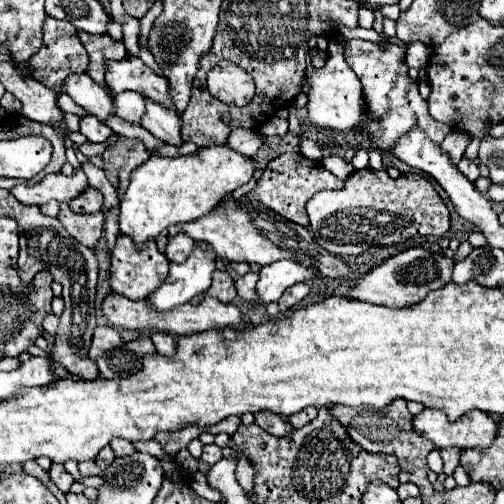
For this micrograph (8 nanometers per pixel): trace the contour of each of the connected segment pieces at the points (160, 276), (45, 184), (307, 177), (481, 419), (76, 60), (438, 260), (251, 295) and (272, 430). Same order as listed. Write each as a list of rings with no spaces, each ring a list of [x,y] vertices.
[[[129,236],[117,238],[117,244],[115,244],[113,256],[111,256],[111,268],[109,268],[109,282],[111,282],[113,292],[123,294],[133,300],[141,300],[141,298],[149,296],[151,292],[155,292],[165,282],[167,276],[169,276],[169,262],[157,250],[153,240],[145,242],[143,248],[137,248],[133,244],[133,240],[129,240]]]
[[[77,168],[71,176],[65,176],[61,172],[59,174],[49,174],[35,186],[19,184],[11,192],[23,204],[41,206],[41,204],[45,204],[49,200],[69,202],[71,198],[77,198],[87,186],[89,186],[89,182],[87,182],[87,176],[85,176],[83,168]]]
[[[281,154],[275,160],[271,160],[261,176],[261,180],[257,182],[257,188],[247,194],[247,198],[257,198],[261,204],[269,206],[271,210],[275,210],[277,214],[285,216],[285,220],[293,220],[301,226],[309,226],[307,214],[305,214],[305,204],[307,200],[317,194],[319,190],[341,190],[345,186],[345,182],[341,182],[337,176],[333,176],[329,170],[325,170],[325,166],[321,162],[313,162],[301,154]]]
[[[425,408],[413,418],[413,426],[437,448],[457,446],[485,450],[493,444],[493,438],[497,436],[497,422],[489,414],[477,410],[471,410],[459,420],[449,422],[445,412]]]
[[[47,18],[43,26],[43,48],[29,60],[29,74],[37,82],[45,84],[49,90],[55,94],[61,94],[63,90],[63,80],[71,74],[85,74],[89,66],[89,56],[87,50],[83,48],[77,30],[71,22],[61,22],[55,18]]]
[[[413,246],[383,260],[369,272],[357,276],[357,280],[353,280],[353,284],[349,286],[347,296],[379,306],[409,306],[411,302],[421,302],[427,296],[427,292],[445,286],[445,282],[451,280],[451,272],[453,272],[451,258],[445,258],[423,246]]]
[[[249,272],[249,274],[245,274],[245,276],[241,276],[241,278],[237,278],[235,280],[235,286],[237,286],[237,292],[239,292],[239,296],[241,298],[245,298],[245,300],[257,300],[257,280],[259,280],[259,274],[255,274],[255,272]]]
[[[257,412],[255,414],[255,422],[269,434],[273,436],[283,436],[283,434],[289,434],[289,430],[293,430],[289,426],[289,422],[285,422],[285,418],[281,418],[279,414],[275,412]]]

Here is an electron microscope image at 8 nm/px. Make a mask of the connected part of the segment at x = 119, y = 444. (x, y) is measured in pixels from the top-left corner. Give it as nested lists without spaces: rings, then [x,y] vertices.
[[[113,438],[113,440],[109,442],[109,446],[113,448],[115,456],[129,456],[129,454],[135,452],[133,444],[131,444],[129,440],[121,440],[121,438]]]

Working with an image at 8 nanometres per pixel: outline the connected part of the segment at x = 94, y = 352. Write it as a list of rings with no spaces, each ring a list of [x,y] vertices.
[[[97,326],[95,328],[95,338],[93,338],[93,344],[89,348],[89,356],[93,360],[97,360],[97,356],[117,348],[123,344],[123,338],[121,334],[115,330],[115,328],[109,328],[109,326]]]

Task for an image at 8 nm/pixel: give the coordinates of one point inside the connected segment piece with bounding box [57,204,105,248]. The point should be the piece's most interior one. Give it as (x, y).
(86, 228)

